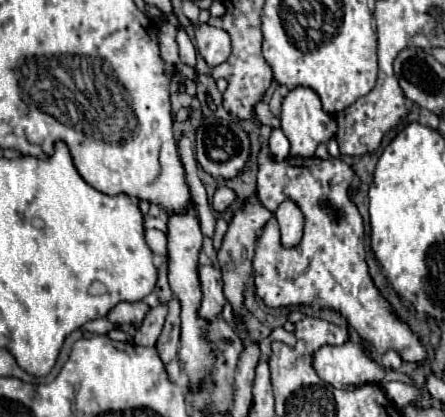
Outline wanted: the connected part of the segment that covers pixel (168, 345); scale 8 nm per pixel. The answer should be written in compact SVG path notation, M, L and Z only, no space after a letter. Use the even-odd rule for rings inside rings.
M171 298L169 302L169 314L167 314L167 320L165 320L165 326L163 326L163 332L155 344L157 352L159 352L159 358L163 360L163 364L169 364L175 356L177 356L177 350L179 350L179 334L181 334L181 318L179 318L179 302L175 298Z

